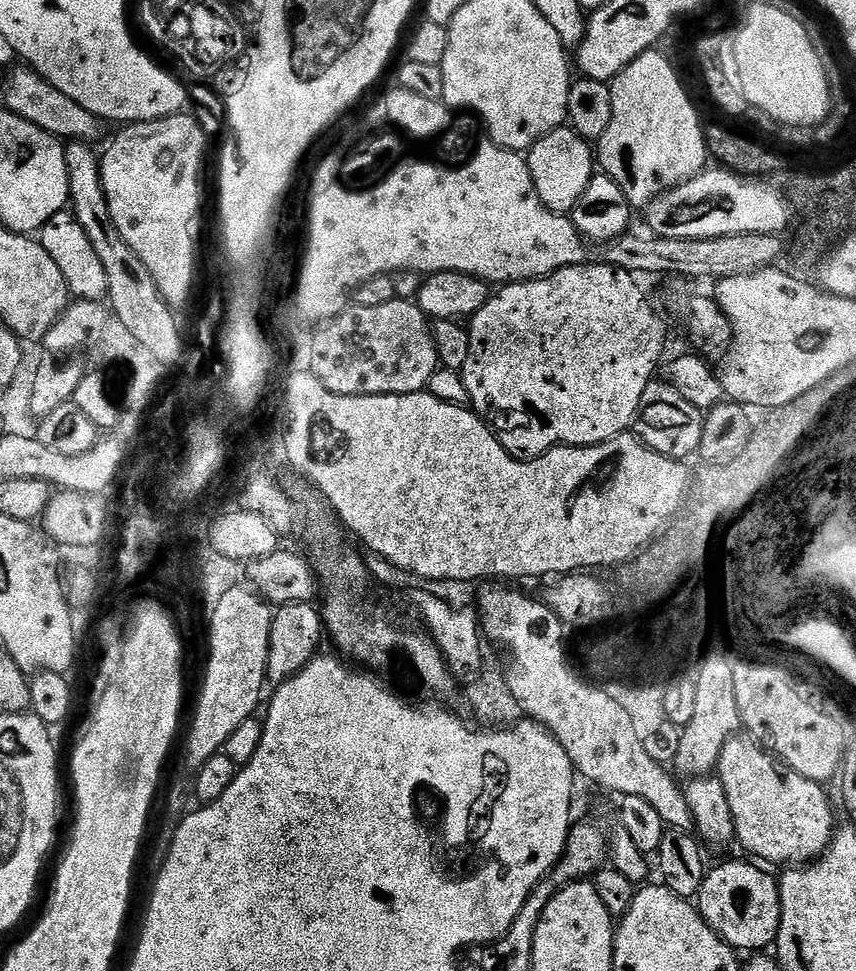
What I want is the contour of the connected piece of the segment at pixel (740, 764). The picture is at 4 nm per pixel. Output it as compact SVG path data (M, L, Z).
M744 734L729 736L726 746L722 746L718 777L726 790L734 818L735 843L741 844L748 852L753 852L757 861L780 866L803 866L814 861L830 846L836 835L838 821L832 813L832 804L828 801L825 785L810 778L802 778L793 768L782 760L777 760L767 748L756 743Z

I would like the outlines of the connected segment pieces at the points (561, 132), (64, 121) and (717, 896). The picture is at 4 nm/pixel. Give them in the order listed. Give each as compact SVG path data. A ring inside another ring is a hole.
M571 126L555 128L550 134L538 138L534 146L526 153L530 178L534 178L534 190L538 190L538 198L552 212L570 214L578 206L578 198L586 194L586 186L590 186L594 175L594 148L589 141L582 139Z
M27 66L13 67L8 76L8 85L4 88L4 100L7 111L18 114L18 118L26 118L26 122L34 122L51 136L59 136L64 142L96 142L100 136L102 121L100 117L90 114L90 110L82 110L74 98L66 98L62 90L54 87L49 80L33 72Z
M728 860L717 868L709 867L700 887L698 907L700 917L729 946L741 953L756 954L775 945L780 925L780 885L759 863ZM744 951L744 952L743 952Z

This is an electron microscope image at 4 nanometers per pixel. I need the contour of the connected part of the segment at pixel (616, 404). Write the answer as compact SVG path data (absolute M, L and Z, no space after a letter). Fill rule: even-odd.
M585 262L569 268L558 270L552 276L542 280L526 280L518 284L506 284L497 294L489 295L487 302L471 317L467 325L470 338L470 354L466 358L466 366L462 375L466 382L466 390L472 399L471 407L477 416L496 433L500 445L517 458L539 458L552 448L561 446L591 446L612 440L615 436L625 435L635 425L638 406L642 402L642 394L646 394L646 386L653 383L656 363L664 352L664 324L658 313L652 309L646 293L633 273L617 268L615 264L603 262Z

